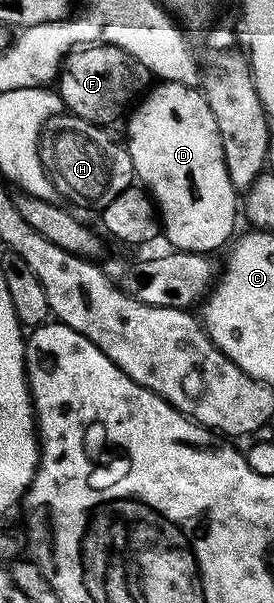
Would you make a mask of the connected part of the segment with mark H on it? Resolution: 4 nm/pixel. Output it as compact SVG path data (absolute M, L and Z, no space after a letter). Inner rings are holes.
M69 112L52 116L42 126L38 139L38 155L53 193L63 194L71 207L87 206L90 210L101 212L116 196L135 185L132 156L125 145L119 139L117 142L110 132L95 122Z

